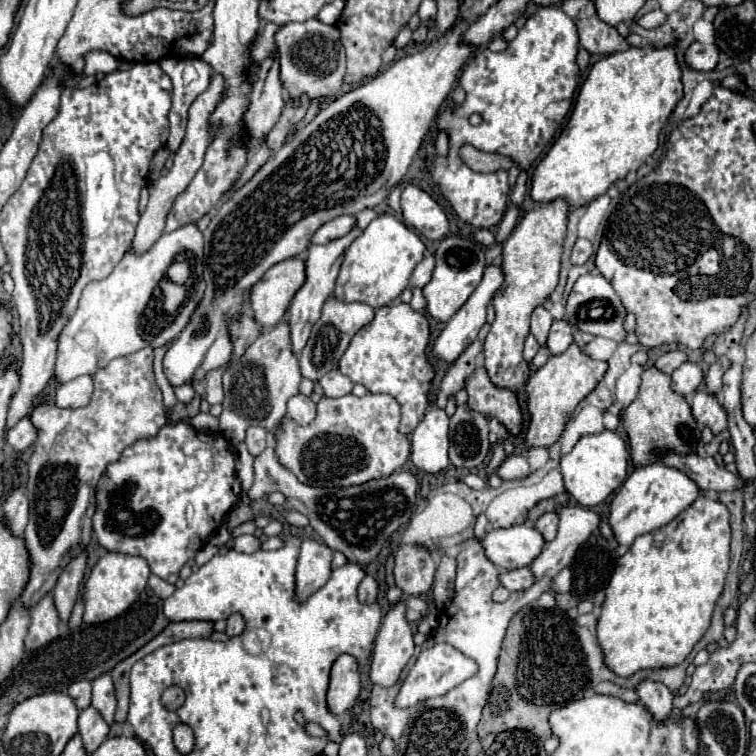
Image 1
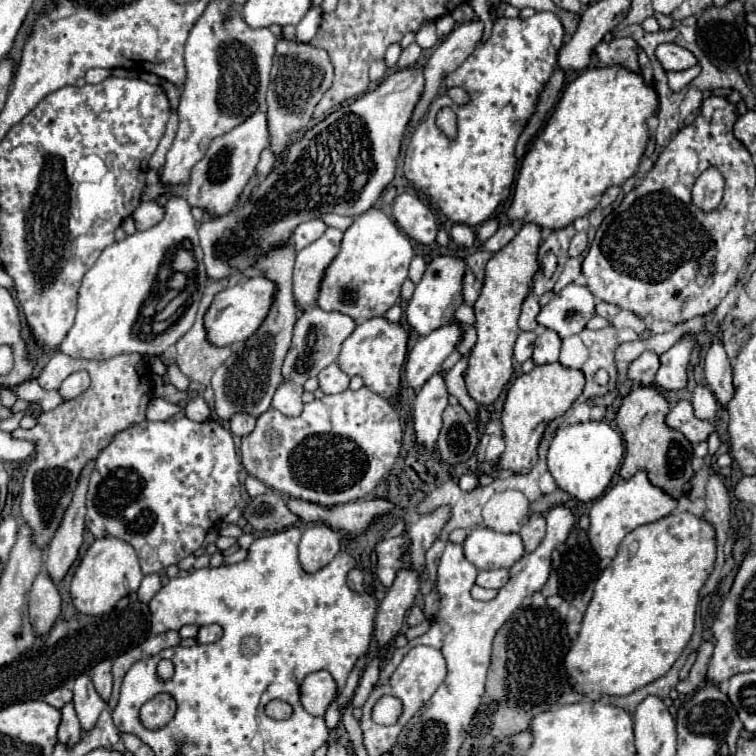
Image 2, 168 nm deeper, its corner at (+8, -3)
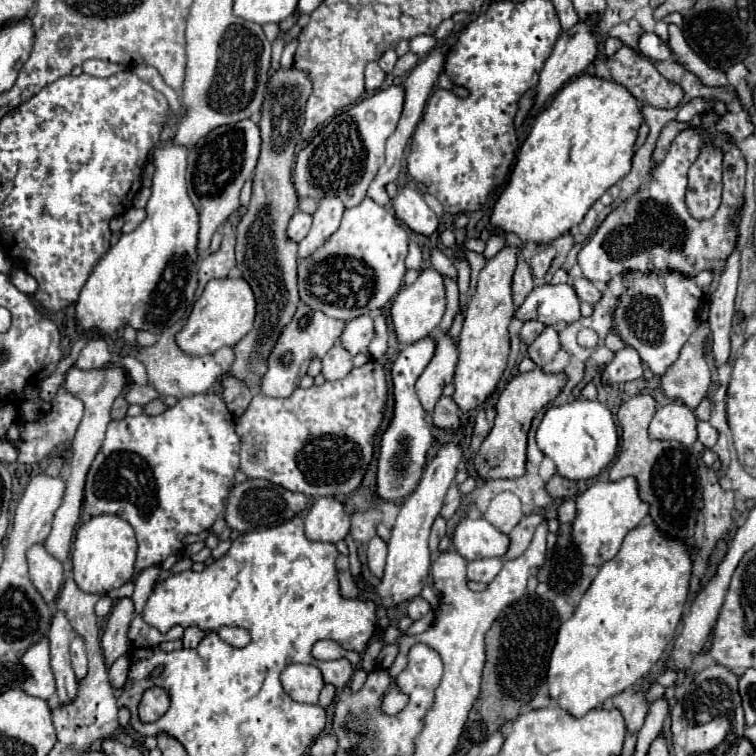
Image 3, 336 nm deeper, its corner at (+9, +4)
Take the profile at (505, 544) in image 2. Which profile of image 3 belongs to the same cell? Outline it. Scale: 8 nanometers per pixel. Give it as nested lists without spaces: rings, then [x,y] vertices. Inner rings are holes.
[[[463,517],[455,527],[453,547],[467,561],[503,557],[509,547],[509,537],[497,531],[485,517]]]

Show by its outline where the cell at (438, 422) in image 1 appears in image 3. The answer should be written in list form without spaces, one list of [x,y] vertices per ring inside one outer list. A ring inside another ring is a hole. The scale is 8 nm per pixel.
[[[437,333],[435,335],[435,355],[415,383],[417,397],[427,413],[433,411],[435,403],[439,401],[443,393],[443,387],[453,381],[457,357],[459,357],[459,351],[457,351],[453,337],[449,333]]]

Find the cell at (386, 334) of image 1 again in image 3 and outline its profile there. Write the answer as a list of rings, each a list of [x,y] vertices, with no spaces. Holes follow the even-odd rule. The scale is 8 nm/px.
[[[361,315],[361,317],[351,319],[351,321],[345,323],[345,329],[343,329],[343,335],[341,335],[341,343],[351,355],[357,355],[357,353],[369,355],[367,347],[371,343],[373,335],[375,335],[373,319],[369,315]]]

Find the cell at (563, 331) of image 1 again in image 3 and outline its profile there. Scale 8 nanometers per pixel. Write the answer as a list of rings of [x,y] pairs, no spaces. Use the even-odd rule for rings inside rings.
[[[547,327],[533,343],[527,345],[527,353],[529,357],[537,363],[537,367],[543,367],[545,363],[553,361],[555,353],[559,351],[559,335],[553,327]]]

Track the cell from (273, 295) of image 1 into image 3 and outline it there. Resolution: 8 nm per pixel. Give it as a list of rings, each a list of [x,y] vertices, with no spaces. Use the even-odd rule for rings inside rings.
[[[215,279],[209,281],[203,289],[203,295],[195,301],[191,315],[187,317],[187,323],[183,329],[175,335],[175,343],[185,351],[187,355],[211,355],[223,345],[237,345],[251,329],[253,329],[253,317],[255,317],[255,297],[247,281],[239,279]]]

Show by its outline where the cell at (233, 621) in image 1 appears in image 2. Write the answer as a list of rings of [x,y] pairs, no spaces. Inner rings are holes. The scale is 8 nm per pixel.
[[[210,624],[210,626],[202,626],[198,632],[198,644],[210,644],[210,642],[218,642],[222,638],[222,628],[218,624]]]

